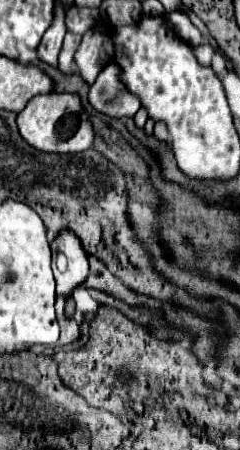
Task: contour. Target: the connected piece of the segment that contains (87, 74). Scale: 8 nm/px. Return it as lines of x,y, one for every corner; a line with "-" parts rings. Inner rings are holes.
93,28
85,32
85,38
75,52
77,72
85,82
93,84
97,74
113,60
113,40
103,28

